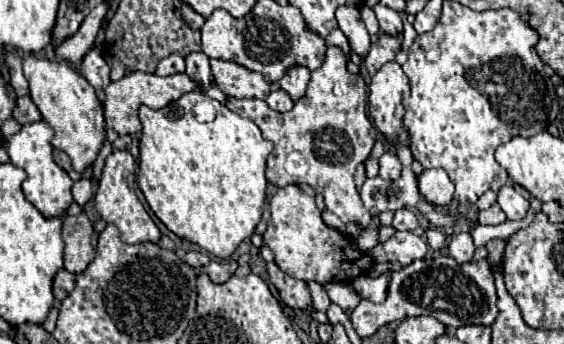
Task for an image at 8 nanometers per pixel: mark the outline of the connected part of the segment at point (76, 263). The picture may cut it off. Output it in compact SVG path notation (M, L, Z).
M83 212L77 216L65 216L61 236L65 242L63 250L65 268L73 274L81 274L95 258L95 250L91 246L93 226L89 218Z

